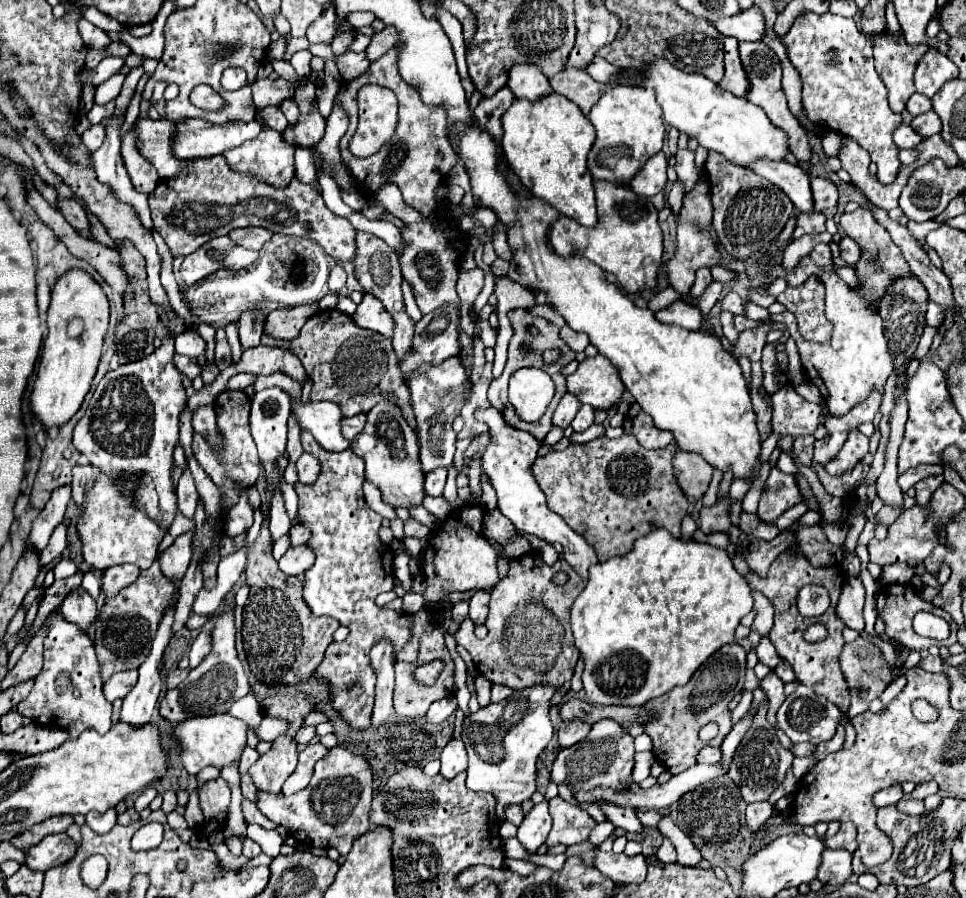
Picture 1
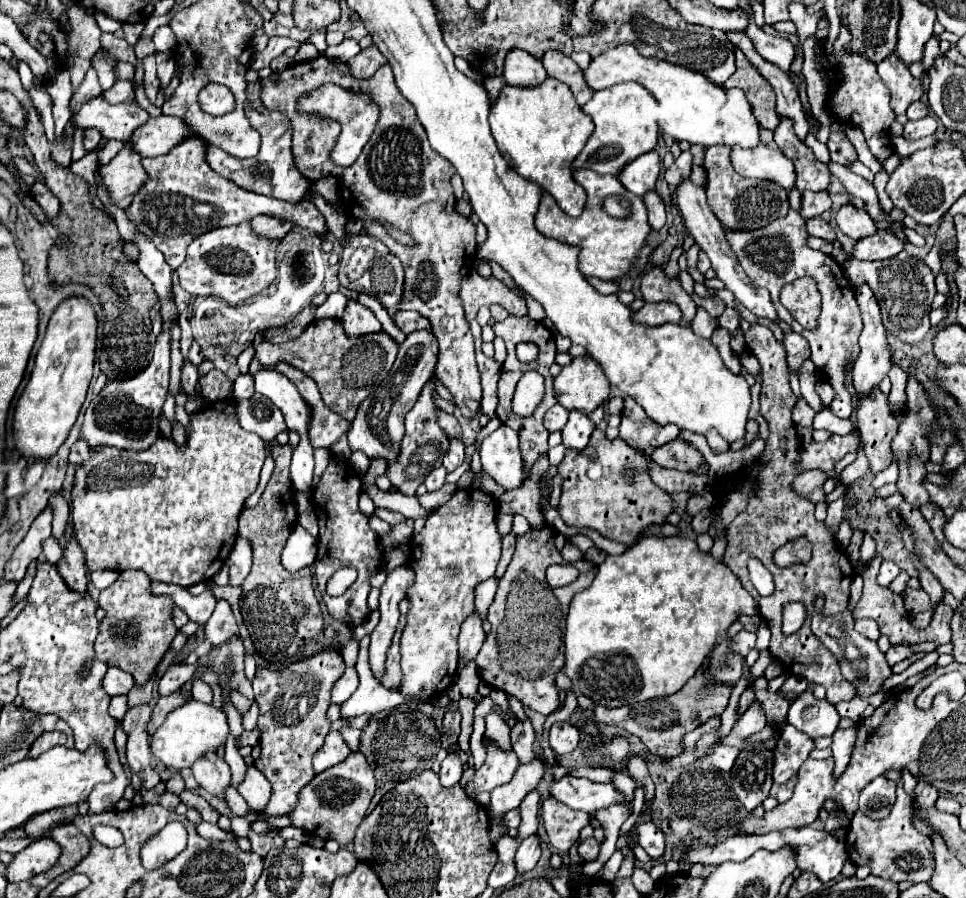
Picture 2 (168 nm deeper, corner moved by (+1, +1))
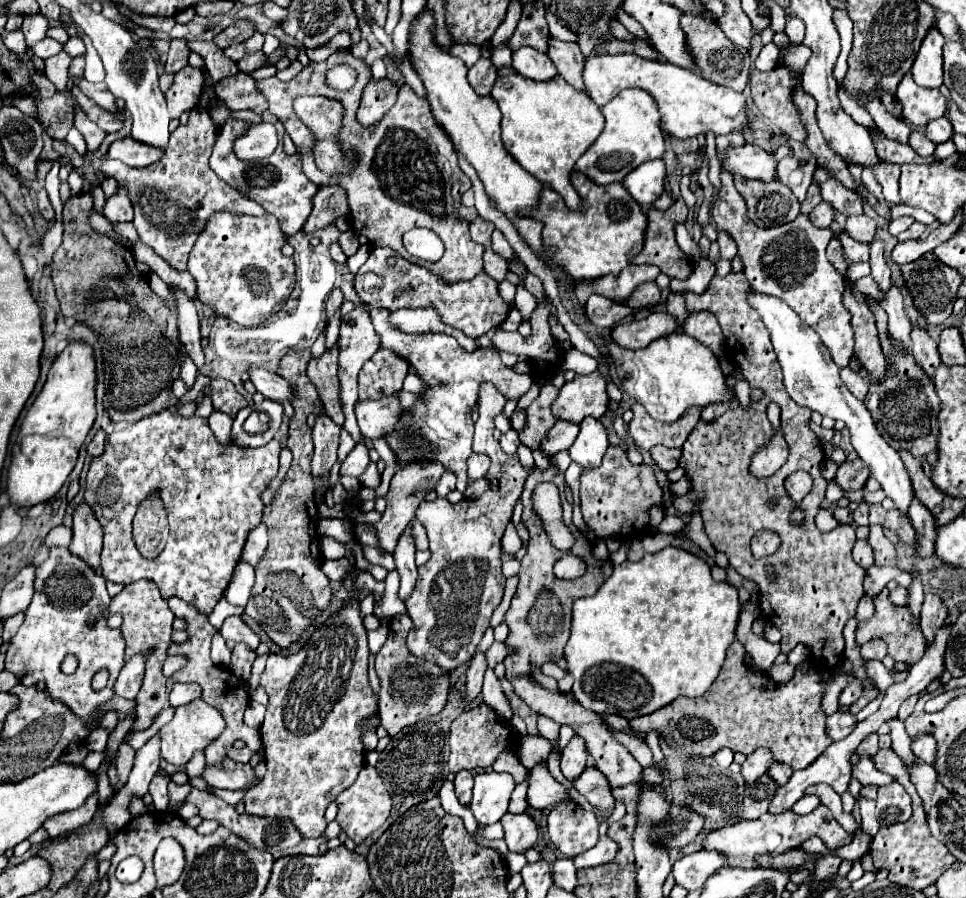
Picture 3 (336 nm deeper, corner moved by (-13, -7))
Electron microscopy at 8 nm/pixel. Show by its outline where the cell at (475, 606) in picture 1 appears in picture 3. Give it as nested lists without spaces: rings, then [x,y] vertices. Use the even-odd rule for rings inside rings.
[[[477,652],[473,656],[473,662],[465,674],[467,682],[465,682],[465,694],[463,694],[463,700],[467,704],[471,704],[479,694],[481,694],[481,686],[483,686],[483,674],[485,674],[485,668],[487,668],[487,660],[481,652]]]

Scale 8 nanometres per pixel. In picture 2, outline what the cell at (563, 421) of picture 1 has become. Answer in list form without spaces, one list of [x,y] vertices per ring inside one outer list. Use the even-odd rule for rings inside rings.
[[[555,404],[555,406],[545,414],[545,428],[547,428],[549,432],[563,430],[563,426],[567,424],[567,416],[569,416],[569,410],[563,408],[561,404]]]

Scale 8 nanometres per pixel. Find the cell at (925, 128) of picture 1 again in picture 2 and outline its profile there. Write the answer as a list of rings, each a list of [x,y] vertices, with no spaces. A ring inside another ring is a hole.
[[[925,116],[921,120],[909,120],[905,124],[905,130],[903,130],[903,136],[905,138],[925,138],[929,134],[933,134],[937,130],[937,120],[933,116]]]

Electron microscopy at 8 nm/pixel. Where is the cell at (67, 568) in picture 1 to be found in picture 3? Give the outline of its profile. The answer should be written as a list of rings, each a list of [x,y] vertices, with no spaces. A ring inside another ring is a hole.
[[[63,524],[55,526],[55,528],[47,534],[47,538],[45,538],[45,544],[47,544],[49,548],[53,548],[53,546],[69,546],[69,542],[71,542],[71,530],[69,530],[67,526],[63,526]]]

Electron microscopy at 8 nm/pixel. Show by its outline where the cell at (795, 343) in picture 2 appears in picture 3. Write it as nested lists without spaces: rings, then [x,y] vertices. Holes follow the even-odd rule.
[[[753,292],[753,294],[749,294],[749,302],[751,302],[751,306],[755,306],[755,310],[759,312],[763,324],[767,326],[767,330],[771,334],[775,354],[777,354],[779,364],[783,368],[783,376],[785,376],[783,382],[785,382],[787,394],[799,406],[811,408],[823,416],[831,416],[833,420],[845,422],[845,428],[849,430],[851,444],[853,444],[855,452],[871,468],[871,476],[875,480],[879,480],[885,496],[895,502],[895,508],[901,512],[901,516],[907,516],[907,510],[911,506],[915,490],[913,490],[909,474],[903,466],[903,460],[883,440],[883,436],[879,436],[879,430],[877,430],[875,422],[871,420],[871,414],[867,412],[863,400],[855,398],[847,390],[847,386],[839,378],[841,368],[831,360],[827,346],[819,340],[817,332],[811,330],[807,324],[803,324],[803,320],[799,320],[799,316],[795,316],[795,312],[791,312],[791,308],[787,308],[787,304],[783,304],[781,300]]]

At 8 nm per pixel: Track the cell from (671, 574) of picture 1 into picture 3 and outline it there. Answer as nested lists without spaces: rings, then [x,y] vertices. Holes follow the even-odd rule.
[[[667,546],[655,554],[645,554],[643,560],[639,562],[629,562],[625,560],[623,564],[615,566],[611,578],[607,578],[603,582],[603,586],[597,590],[597,594],[593,596],[585,596],[585,598],[577,598],[573,602],[573,620],[571,620],[571,636],[569,636],[569,642],[565,646],[565,652],[563,652],[563,658],[567,662],[567,672],[573,674],[575,682],[573,682],[573,696],[575,700],[591,710],[591,712],[597,712],[597,714],[617,714],[617,716],[623,716],[627,720],[633,720],[637,716],[645,716],[645,714],[651,714],[663,706],[667,706],[671,700],[675,700],[677,696],[701,696],[703,692],[707,692],[707,688],[713,684],[715,676],[719,674],[721,666],[723,666],[723,660],[725,660],[725,650],[729,648],[731,640],[735,638],[735,626],[737,626],[737,618],[739,618],[739,596],[737,596],[737,590],[727,584],[727,582],[715,582],[711,578],[711,572],[709,572],[709,564],[705,560],[701,560],[699,556],[691,554],[691,552],[685,552],[681,548],[673,548],[673,546]]]

